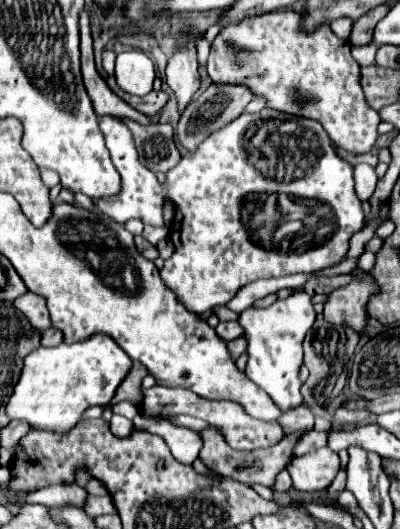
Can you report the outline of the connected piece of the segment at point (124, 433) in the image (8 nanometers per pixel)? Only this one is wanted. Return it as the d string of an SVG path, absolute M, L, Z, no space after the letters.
M113 414L110 421L111 432L119 437L127 437L135 429L133 422L118 414Z

